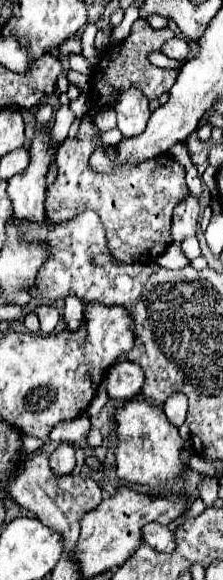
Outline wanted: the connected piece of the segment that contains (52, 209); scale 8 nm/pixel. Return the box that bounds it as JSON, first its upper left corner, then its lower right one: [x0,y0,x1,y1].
[45,119,189,265]

